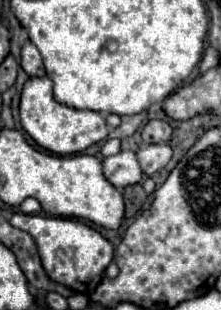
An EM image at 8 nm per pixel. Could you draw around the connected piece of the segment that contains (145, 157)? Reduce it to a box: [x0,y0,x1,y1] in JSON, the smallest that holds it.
[138,143,172,175]

